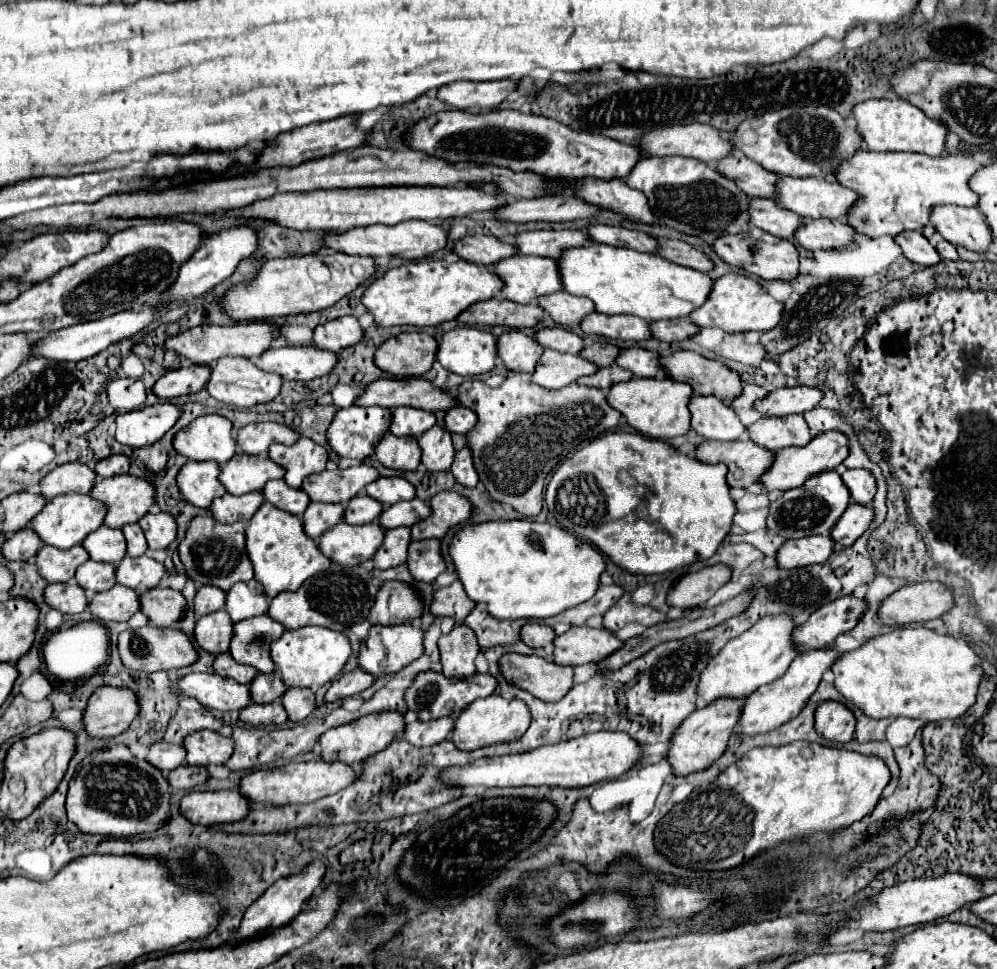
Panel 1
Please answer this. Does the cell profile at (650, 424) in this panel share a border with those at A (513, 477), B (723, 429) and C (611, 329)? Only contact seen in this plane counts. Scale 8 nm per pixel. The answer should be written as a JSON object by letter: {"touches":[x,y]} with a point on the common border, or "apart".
{"A":{"touches":[611,405]},"B":{"touches":[690,412]},"C":"apart"}

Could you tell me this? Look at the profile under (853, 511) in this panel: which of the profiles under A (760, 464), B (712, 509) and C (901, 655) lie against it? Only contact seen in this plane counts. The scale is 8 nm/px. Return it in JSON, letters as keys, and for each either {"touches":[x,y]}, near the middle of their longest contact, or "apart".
{"A":"apart","B":"apart","C":"apart"}

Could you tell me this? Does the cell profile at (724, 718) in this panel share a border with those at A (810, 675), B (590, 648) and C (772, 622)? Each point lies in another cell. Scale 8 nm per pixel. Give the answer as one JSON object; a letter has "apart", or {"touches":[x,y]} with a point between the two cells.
{"A":{"touches":[740,714]},"B":"apart","C":{"touches":[720,698]}}

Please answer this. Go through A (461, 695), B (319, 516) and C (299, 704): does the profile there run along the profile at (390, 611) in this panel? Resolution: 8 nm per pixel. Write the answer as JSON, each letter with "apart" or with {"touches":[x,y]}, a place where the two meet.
{"A":"apart","B":"apart","C":"apart"}

